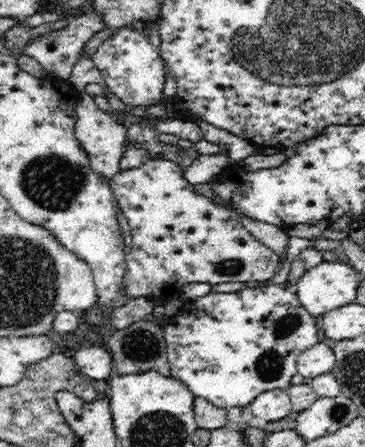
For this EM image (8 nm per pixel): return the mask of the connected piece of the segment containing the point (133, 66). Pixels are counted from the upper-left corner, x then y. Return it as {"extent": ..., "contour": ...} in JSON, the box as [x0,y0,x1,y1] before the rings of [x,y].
{"extent":[93,24,168,107],"contour":[[[132,24],[125,25],[106,39],[94,53],[93,59],[104,87],[127,106],[150,107],[167,103],[168,99],[162,93],[166,78],[165,62],[149,37],[132,28]]]}

